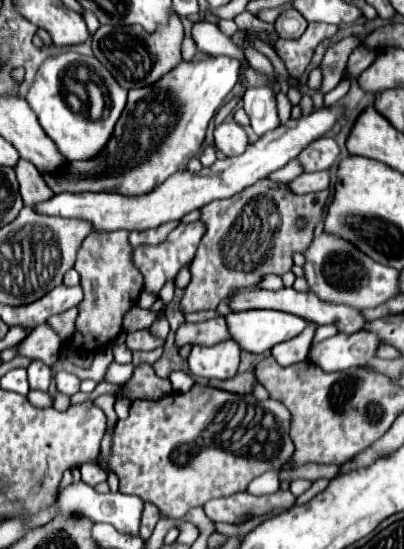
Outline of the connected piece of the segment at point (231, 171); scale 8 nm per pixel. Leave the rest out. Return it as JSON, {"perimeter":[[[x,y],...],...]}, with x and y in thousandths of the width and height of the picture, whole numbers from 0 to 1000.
{"perimeter":[[[800,193],[780,197],[770,208],[745,211],[735,219],[715,215],[710,226],[696,226],[691,233],[661,240],[646,248],[631,262],[616,262],[611,273],[597,284],[552,288],[537,291],[527,302],[502,306],[498,313],[468,313],[433,317],[403,332],[403,339],[389,339],[374,353],[359,353],[359,361],[304,361],[300,353],[270,353],[270,350],[200,350],[200,353],[141,353],[111,368],[97,368],[82,375],[92,390],[111,393],[151,393],[151,397],[181,397],[181,401],[210,401],[230,412],[230,423],[280,423],[280,419],[369,419],[389,415],[423,401],[448,401],[463,386],[488,383],[507,375],[512,368],[542,364],[542,361],[572,361],[592,346],[631,335],[646,324],[661,324],[671,313],[700,306],[715,291],[735,288],[755,266],[765,266],[775,255],[804,248],[854,208],[854,193]]]}

